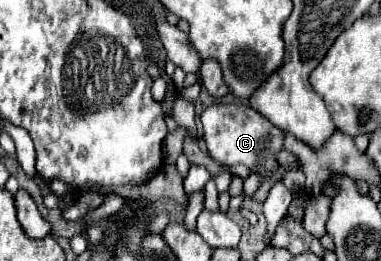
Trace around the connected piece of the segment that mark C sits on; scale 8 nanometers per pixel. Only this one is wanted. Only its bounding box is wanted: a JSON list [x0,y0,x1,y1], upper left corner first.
[200,103,282,177]

